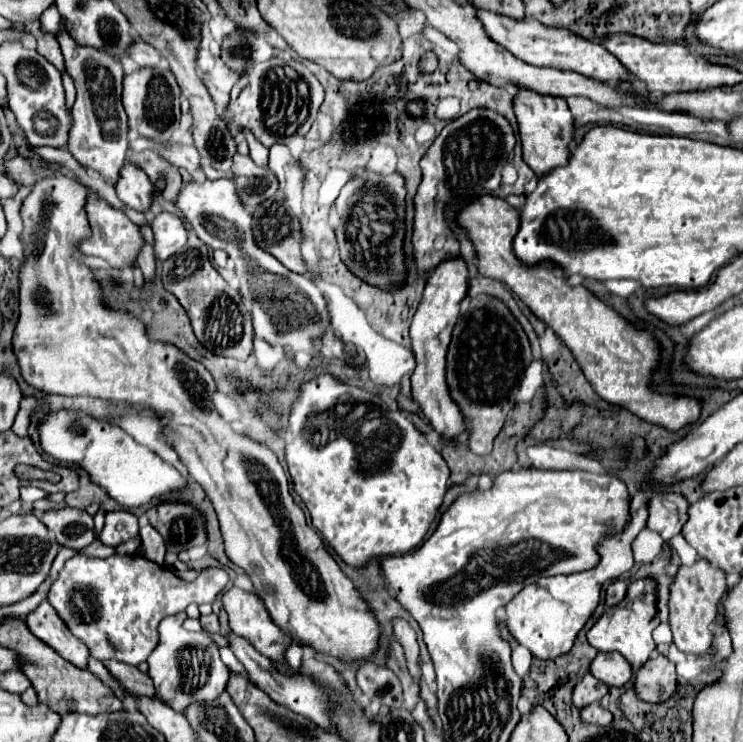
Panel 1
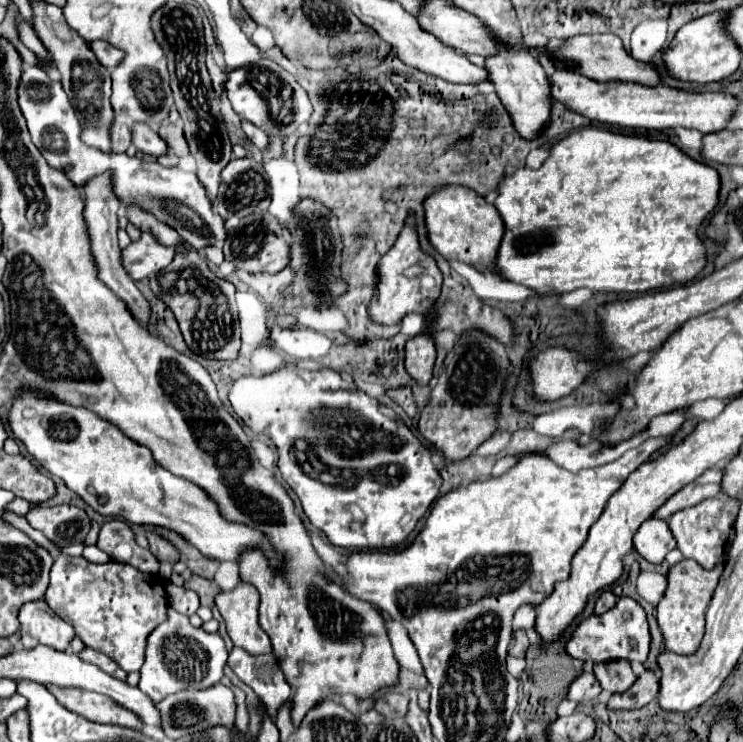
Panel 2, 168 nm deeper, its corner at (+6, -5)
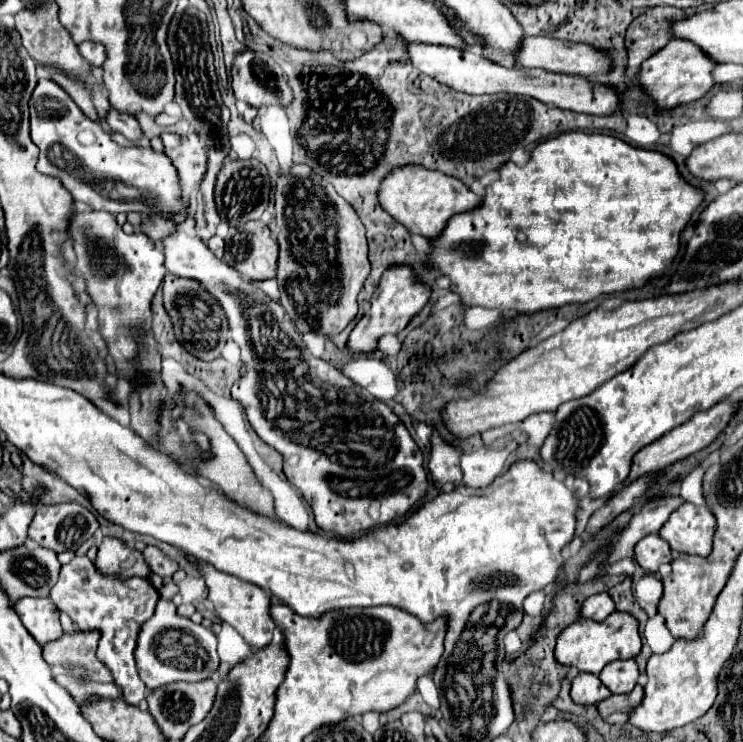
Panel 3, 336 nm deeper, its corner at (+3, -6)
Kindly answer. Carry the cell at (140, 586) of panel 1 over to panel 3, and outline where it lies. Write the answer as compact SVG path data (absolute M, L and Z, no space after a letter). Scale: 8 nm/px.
M75 556L69 564L61 566L59 580L53 586L49 598L61 612L65 612L75 622L81 632L97 630L101 634L97 658L105 662L105 666L111 670L115 684L123 688L127 702L139 704L147 696L147 688L137 672L135 648L141 626L153 616L155 604L159 600L157 588L141 576L131 576L129 580L123 580L117 574L105 576L87 556Z

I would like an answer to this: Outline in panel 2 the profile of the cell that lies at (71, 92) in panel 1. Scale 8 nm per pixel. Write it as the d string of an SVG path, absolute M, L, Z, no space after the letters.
M21 14L17 16L17 28L22 43L37 55L40 61L40 68L46 71L51 70L52 66L49 65L46 60L45 47L40 39L38 39L34 29L27 23Z

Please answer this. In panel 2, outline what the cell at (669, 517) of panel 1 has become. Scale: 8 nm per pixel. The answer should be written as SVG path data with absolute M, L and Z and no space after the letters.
M648 519L640 525L638 533L634 535L634 549L646 561L658 565L664 561L666 553L676 547L670 527L662 519Z

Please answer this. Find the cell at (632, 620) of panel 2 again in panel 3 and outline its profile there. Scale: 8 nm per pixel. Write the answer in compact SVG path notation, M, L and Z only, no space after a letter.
M613 612L605 620L607 628L603 628L603 622L593 622L589 618L579 618L571 626L567 626L555 646L555 658L557 662L565 666L573 666L577 670L585 670L591 674L599 674L605 664L613 660L627 660L635 658L641 652L641 638L639 638L639 620L629 612Z

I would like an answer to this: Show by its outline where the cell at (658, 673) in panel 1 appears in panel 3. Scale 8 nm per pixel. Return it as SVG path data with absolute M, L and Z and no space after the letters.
M635 686L627 694L609 696L607 700L599 702L597 708L599 708L599 714L603 716L605 722L609 722L609 724L627 724L631 710L637 708L637 704L641 704L643 696L645 696L643 686Z

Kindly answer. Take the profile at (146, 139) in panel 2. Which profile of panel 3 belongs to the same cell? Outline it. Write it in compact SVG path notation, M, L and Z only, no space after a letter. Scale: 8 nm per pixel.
M111 108L109 116L107 116L107 122L109 122L111 130L123 134L127 140L141 140L143 138L143 130L141 130L141 126L139 126L135 116L121 114L121 112Z

